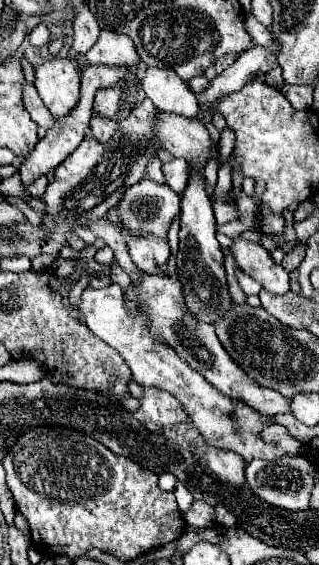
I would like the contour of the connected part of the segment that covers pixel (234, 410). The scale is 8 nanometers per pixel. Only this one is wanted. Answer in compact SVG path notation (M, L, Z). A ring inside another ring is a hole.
M111 284L103 290L95 290L95 288L87 286L79 300L79 312L83 314L87 328L123 356L123 360L129 364L133 380L137 384L163 388L163 390L171 392L173 396L177 396L177 400L189 412L191 422L203 434L203 438L207 442L211 442L219 448L237 452L245 460L245 464L249 464L255 458L273 460L273 458L279 458L285 454L283 448L267 448L267 444L259 438L259 432L263 430L263 420L267 420L267 416L263 416L259 412L251 412L243 402L231 400L229 396L221 394L199 372L191 370L171 346L165 346L151 338L151 334L147 332L147 316L143 316L143 312L139 312L133 318L125 310L121 286Z

